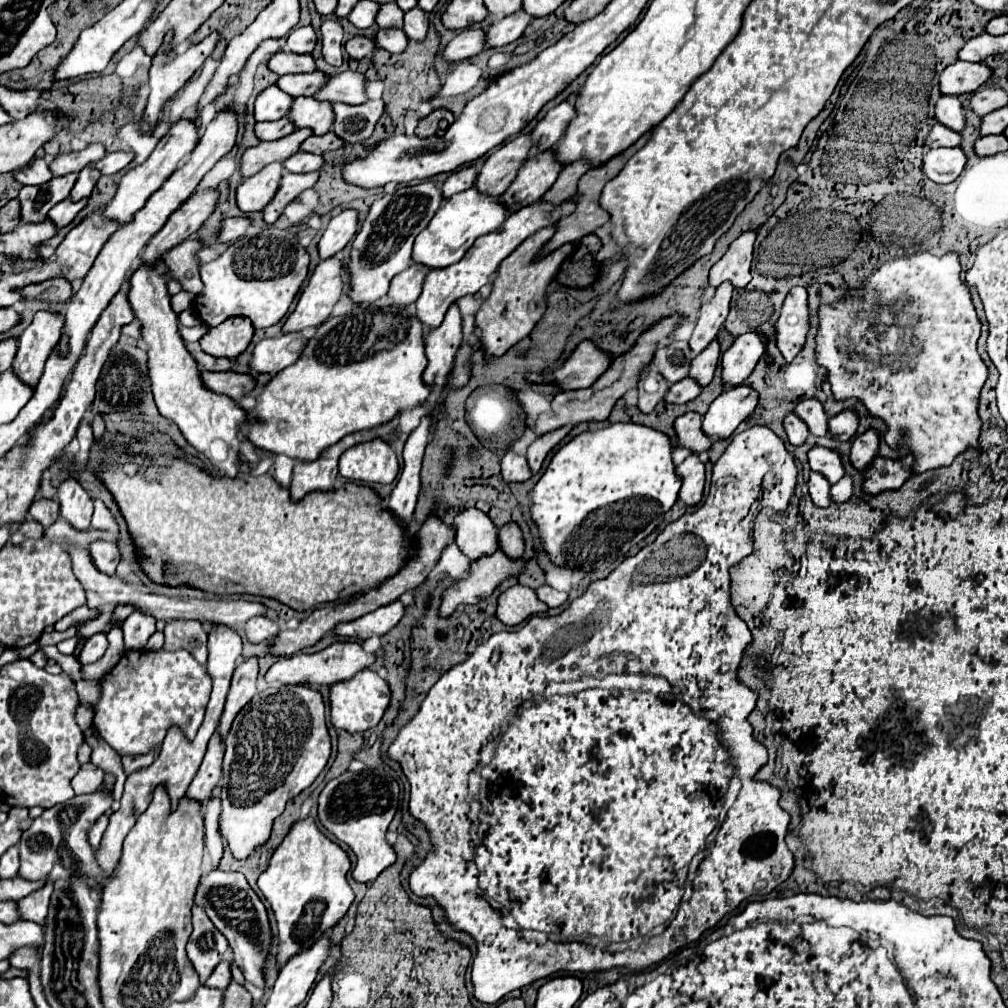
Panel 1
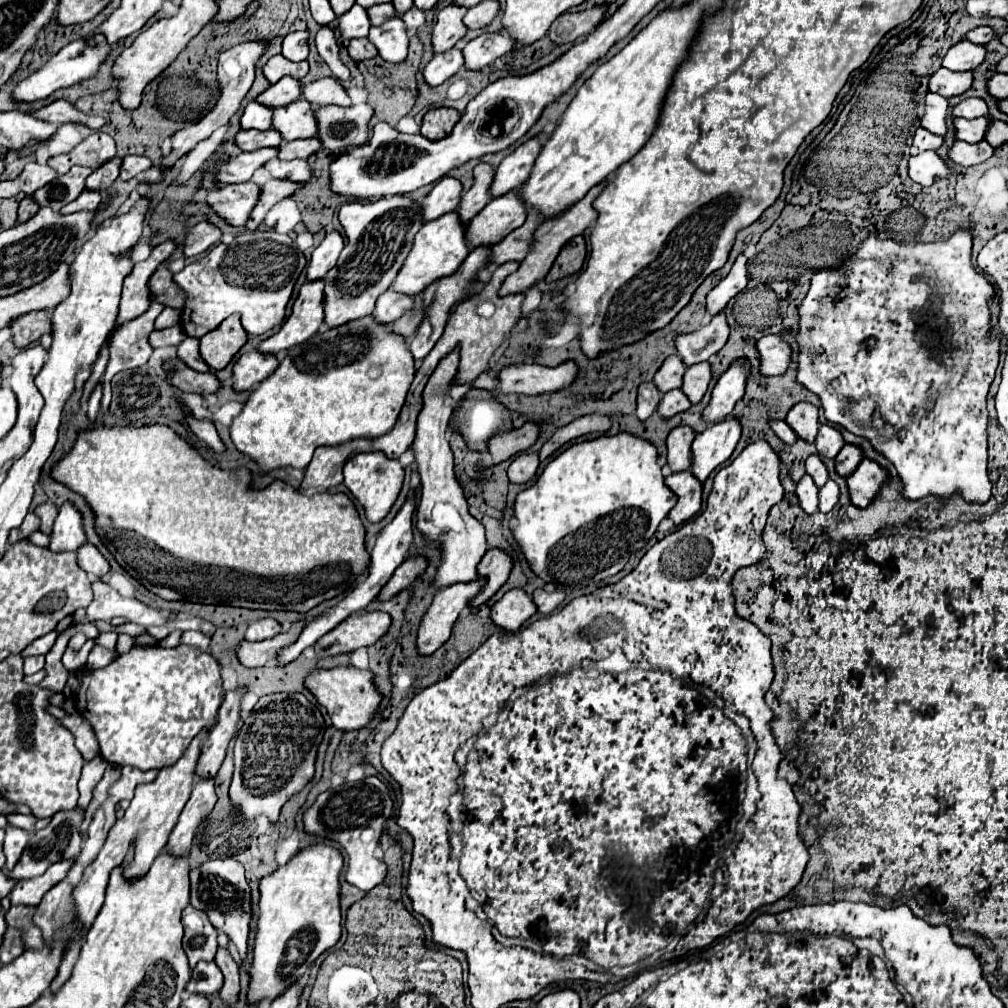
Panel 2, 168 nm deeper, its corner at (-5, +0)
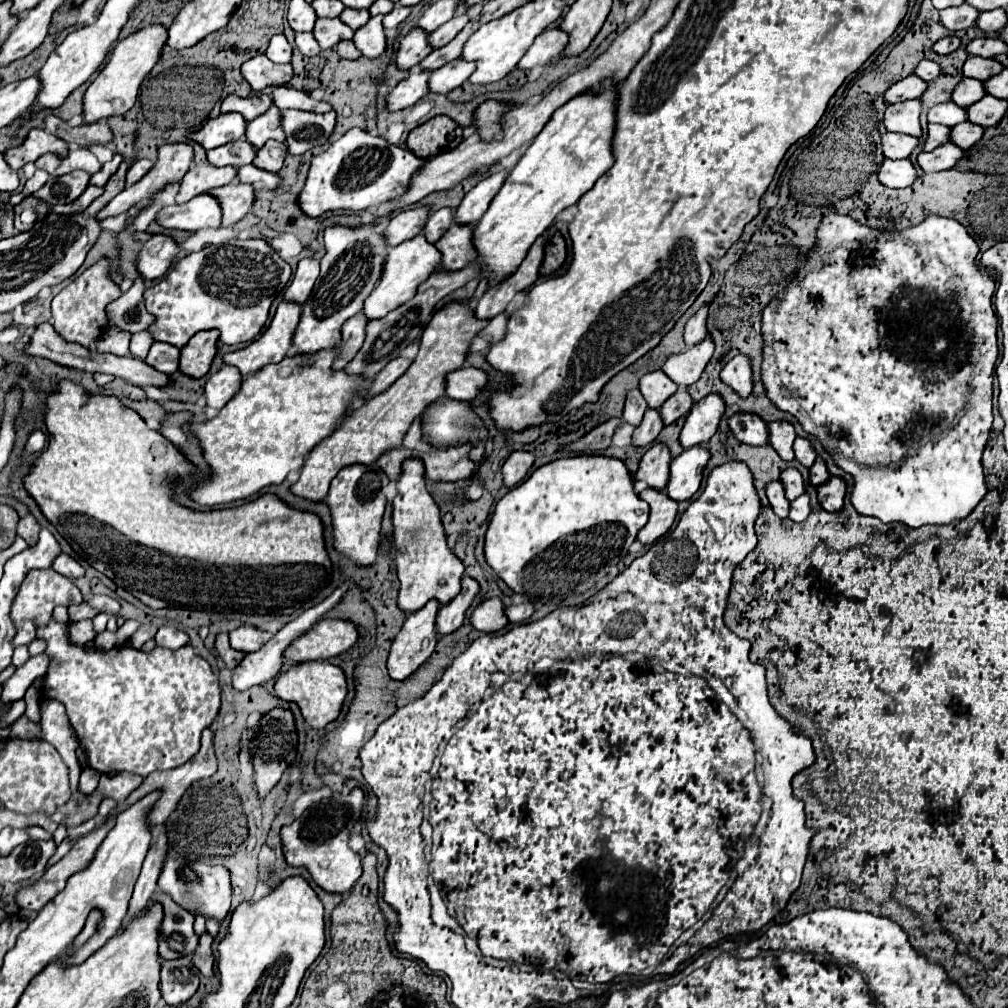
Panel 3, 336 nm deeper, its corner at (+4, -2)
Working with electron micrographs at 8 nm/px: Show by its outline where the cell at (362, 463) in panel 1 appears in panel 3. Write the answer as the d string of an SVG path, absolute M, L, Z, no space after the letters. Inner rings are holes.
M351 464L341 468L341 472L333 478L327 504L333 514L333 538L335 548L355 560L357 564L369 566L377 558L379 546L379 532L381 532L381 518L385 512L385 486L389 484L389 476L377 468L377 464Z

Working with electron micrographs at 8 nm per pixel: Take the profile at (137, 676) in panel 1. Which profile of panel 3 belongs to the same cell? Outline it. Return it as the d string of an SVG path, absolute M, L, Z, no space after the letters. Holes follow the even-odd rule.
M51 620L45 628L37 628L37 638L47 640L45 652L51 656L43 694L45 698L55 698L65 704L79 744L87 750L91 768L103 774L127 770L145 778L155 770L177 768L197 754L203 728L211 726L213 718L219 712L221 690L209 662L197 656L191 644L179 650L153 648L149 654L127 646L99 652L69 644L65 624L59 624L55 620Z

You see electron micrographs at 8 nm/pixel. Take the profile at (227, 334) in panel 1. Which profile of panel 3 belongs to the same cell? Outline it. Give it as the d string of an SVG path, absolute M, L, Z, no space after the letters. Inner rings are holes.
M205 330L197 332L183 348L181 348L181 372L201 378L209 372L211 362L219 350L219 332Z

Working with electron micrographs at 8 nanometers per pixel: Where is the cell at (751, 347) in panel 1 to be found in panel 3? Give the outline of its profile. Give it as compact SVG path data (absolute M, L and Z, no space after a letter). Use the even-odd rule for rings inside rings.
M711 392L703 400L695 402L693 408L689 410L689 416L679 436L683 448L705 444L717 432L723 412L725 412L725 402L723 396L717 392Z

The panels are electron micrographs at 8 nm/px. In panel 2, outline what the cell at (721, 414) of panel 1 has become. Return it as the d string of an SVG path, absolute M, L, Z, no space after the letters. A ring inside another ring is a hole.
M726 418L718 424L708 426L692 442L692 466L690 472L700 484L706 482L710 472L726 462L740 440L740 422L736 418Z

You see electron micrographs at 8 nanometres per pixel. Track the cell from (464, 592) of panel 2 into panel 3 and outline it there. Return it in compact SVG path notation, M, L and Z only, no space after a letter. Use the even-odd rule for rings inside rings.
M429 600L425 608L411 612L395 636L387 660L387 670L393 680L405 680L413 674L435 650L437 644L437 618L439 604L437 600Z

